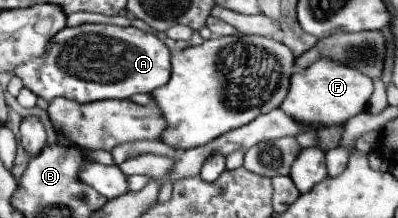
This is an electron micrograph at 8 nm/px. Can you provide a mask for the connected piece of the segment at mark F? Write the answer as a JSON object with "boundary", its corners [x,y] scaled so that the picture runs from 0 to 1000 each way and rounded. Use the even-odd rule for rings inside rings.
{"boundary":[[[807,266],[761,330],[741,330],[731,349],[731,404],[706,477],[706,505],[761,578],[781,587],[852,578],[867,569],[877,541],[897,532],[902,514],[912,514],[932,431],[937,431],[932,358],[912,349],[902,321],[887,321],[877,303],[852,303],[852,284]]]}

